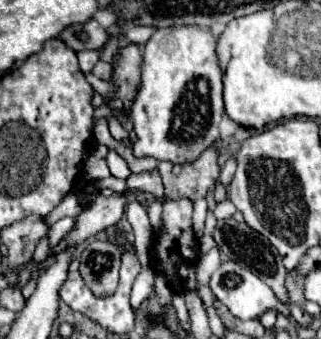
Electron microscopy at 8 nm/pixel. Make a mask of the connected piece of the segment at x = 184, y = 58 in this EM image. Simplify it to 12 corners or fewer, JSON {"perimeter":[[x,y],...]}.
{"perimeter":[[199,25],[145,43],[135,157],[187,163],[219,139],[223,71]]}

